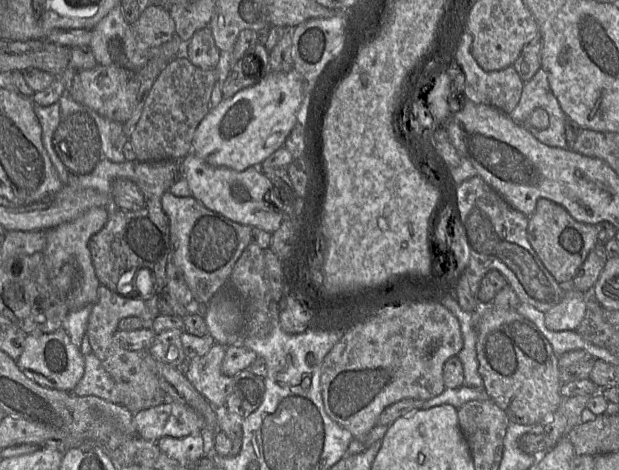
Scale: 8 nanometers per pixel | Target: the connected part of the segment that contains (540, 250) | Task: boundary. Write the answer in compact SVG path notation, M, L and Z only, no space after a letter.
M545 198L538 199L535 211L529 216L527 238L545 268L561 286L571 286L576 272L599 243L596 225L578 222L562 205Z

